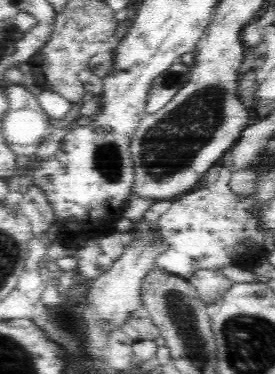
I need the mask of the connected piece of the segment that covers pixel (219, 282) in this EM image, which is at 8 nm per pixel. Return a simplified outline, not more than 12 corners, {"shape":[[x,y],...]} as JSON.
{"shape":[[220,270],[193,273],[189,282],[212,306],[233,281]]}

